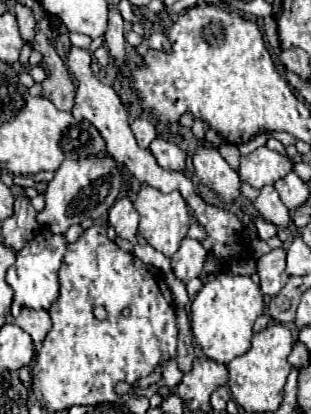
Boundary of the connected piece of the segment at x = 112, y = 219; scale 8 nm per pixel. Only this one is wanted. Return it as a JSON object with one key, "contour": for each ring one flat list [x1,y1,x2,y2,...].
{"contour":[[121,198,115,202,115,206,109,210,109,224,115,228,117,236,129,240,131,244,137,244,139,214,129,198]]}

